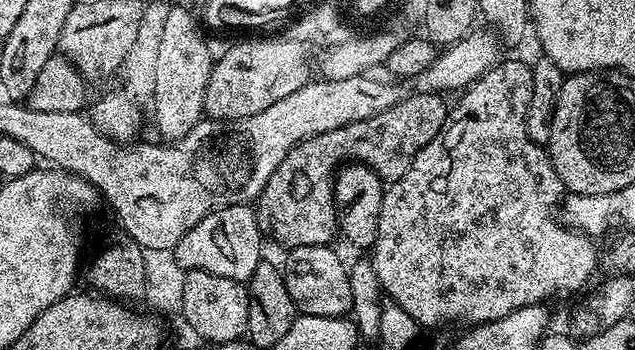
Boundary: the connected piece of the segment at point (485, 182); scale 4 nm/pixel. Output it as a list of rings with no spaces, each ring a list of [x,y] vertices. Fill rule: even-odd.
[[[498,60],[497,64],[492,65],[478,81],[474,81],[468,89],[458,96],[461,98],[458,99],[457,106],[455,104],[452,106],[448,117],[445,119],[444,127],[439,131],[439,135],[435,135],[435,139],[431,139],[431,143],[427,143],[427,147],[423,147],[423,151],[419,151],[419,155],[415,155],[409,170],[397,181],[401,184],[401,189],[405,189],[405,185],[417,185],[417,189],[429,189],[429,185],[437,185],[437,181],[449,181],[449,177],[457,177],[457,173],[453,173],[453,165],[457,165],[457,161],[453,161],[453,149],[457,149],[461,145],[461,141],[465,141],[465,145],[467,145],[465,147],[467,149],[465,159],[473,159],[473,161],[469,161],[473,177],[463,177],[461,175],[459,181],[457,181],[461,185],[457,189],[457,201],[459,201],[459,207],[461,207],[457,213],[453,209],[455,203],[447,205],[447,209],[431,209],[431,211],[425,213],[423,211],[425,205],[421,203],[421,197],[417,197],[417,189],[409,189],[409,197],[406,197],[405,193],[395,193],[392,187],[384,190],[383,207],[379,211],[379,235],[375,239],[371,250],[375,275],[379,279],[384,296],[388,300],[399,303],[399,307],[403,307],[403,311],[407,311],[407,315],[411,315],[411,319],[415,319],[417,324],[422,327],[441,325],[444,321],[462,321],[465,324],[463,326],[474,327],[485,325],[489,321],[501,320],[504,316],[511,315],[513,311],[519,311],[525,305],[540,305],[547,302],[548,297],[569,297],[572,293],[579,292],[592,279],[597,265],[599,269],[597,249],[589,242],[592,240],[586,234],[566,227],[559,220],[557,212],[567,190],[559,179],[548,152],[528,137],[528,131],[525,129],[525,116],[527,115],[528,101],[531,99],[531,95],[532,71],[530,62]],[[479,93],[483,95],[483,99],[487,103],[487,109],[491,111],[491,115],[487,117],[487,122],[485,122],[485,115],[479,117]],[[471,141],[491,141],[491,149],[483,147],[481,143],[477,145],[477,143],[471,143]]]

